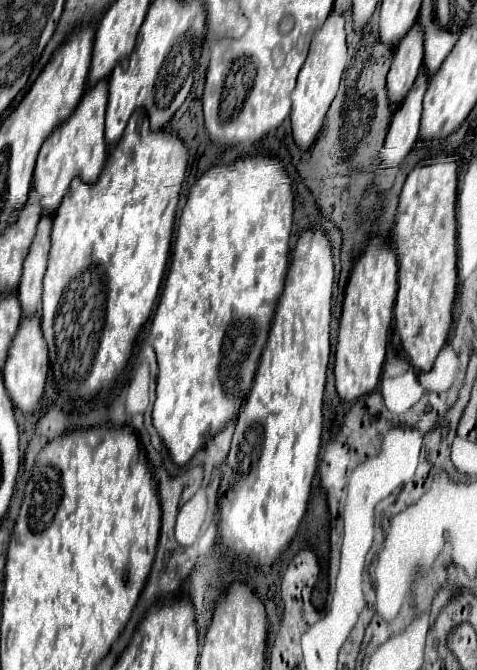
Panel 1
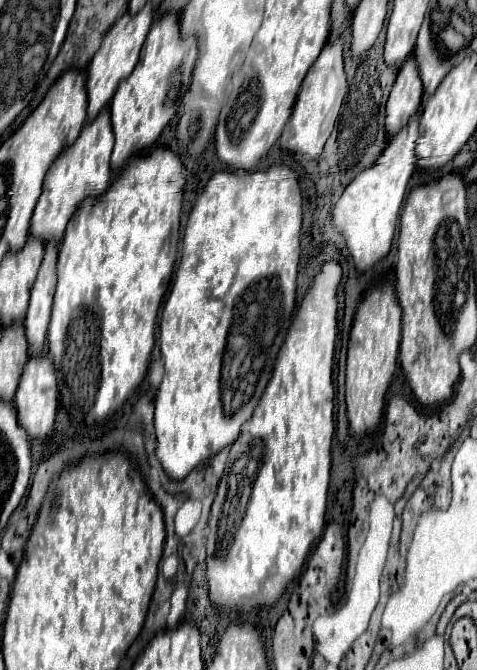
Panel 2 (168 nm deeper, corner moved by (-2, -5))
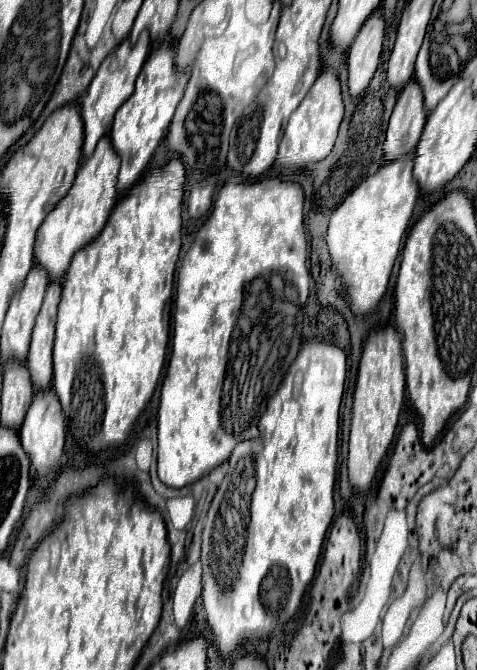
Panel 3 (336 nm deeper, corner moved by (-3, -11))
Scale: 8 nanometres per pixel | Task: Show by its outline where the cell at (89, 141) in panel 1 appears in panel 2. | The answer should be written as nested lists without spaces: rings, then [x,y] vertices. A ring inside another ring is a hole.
[[[101,110],[101,114],[87,124],[79,138],[75,140],[73,146],[63,150],[55,164],[49,168],[45,184],[43,184],[43,194],[35,206],[33,218],[31,218],[31,236],[41,238],[43,242],[57,242],[61,244],[61,238],[65,234],[65,228],[69,224],[69,218],[75,214],[77,206],[85,198],[99,198],[111,182],[111,170],[109,170],[109,160],[111,160],[111,150],[113,150],[113,130],[111,130],[111,120],[109,120],[109,110]]]

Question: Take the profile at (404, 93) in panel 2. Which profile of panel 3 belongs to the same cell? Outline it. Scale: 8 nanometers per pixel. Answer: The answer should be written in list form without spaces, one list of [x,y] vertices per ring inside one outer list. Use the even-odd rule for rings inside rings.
[[[410,80],[406,88],[402,88],[402,92],[398,94],[396,106],[390,116],[384,140],[386,162],[396,160],[398,156],[404,156],[416,148],[424,122],[426,122],[424,92],[416,80]]]

